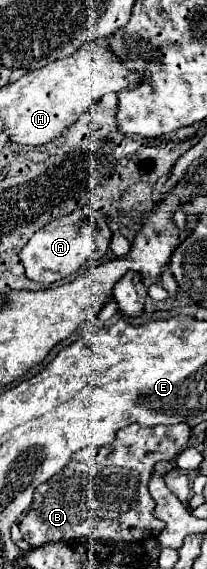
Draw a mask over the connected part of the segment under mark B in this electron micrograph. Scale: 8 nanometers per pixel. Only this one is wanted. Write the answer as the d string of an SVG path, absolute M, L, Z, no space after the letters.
M138 423L128 425L116 433L116 441L98 449L82 449L74 459L64 467L62 473L54 475L34 491L34 501L30 511L20 521L20 531L24 541L32 547L42 547L56 541L72 539L100 539L108 543L132 543L144 541L158 535L164 529L164 523L152 515L154 499L148 491L148 479L154 472L154 466L160 461L170 461L178 457L190 439L190 427L186 423L178 425L156 425L140 427Z

